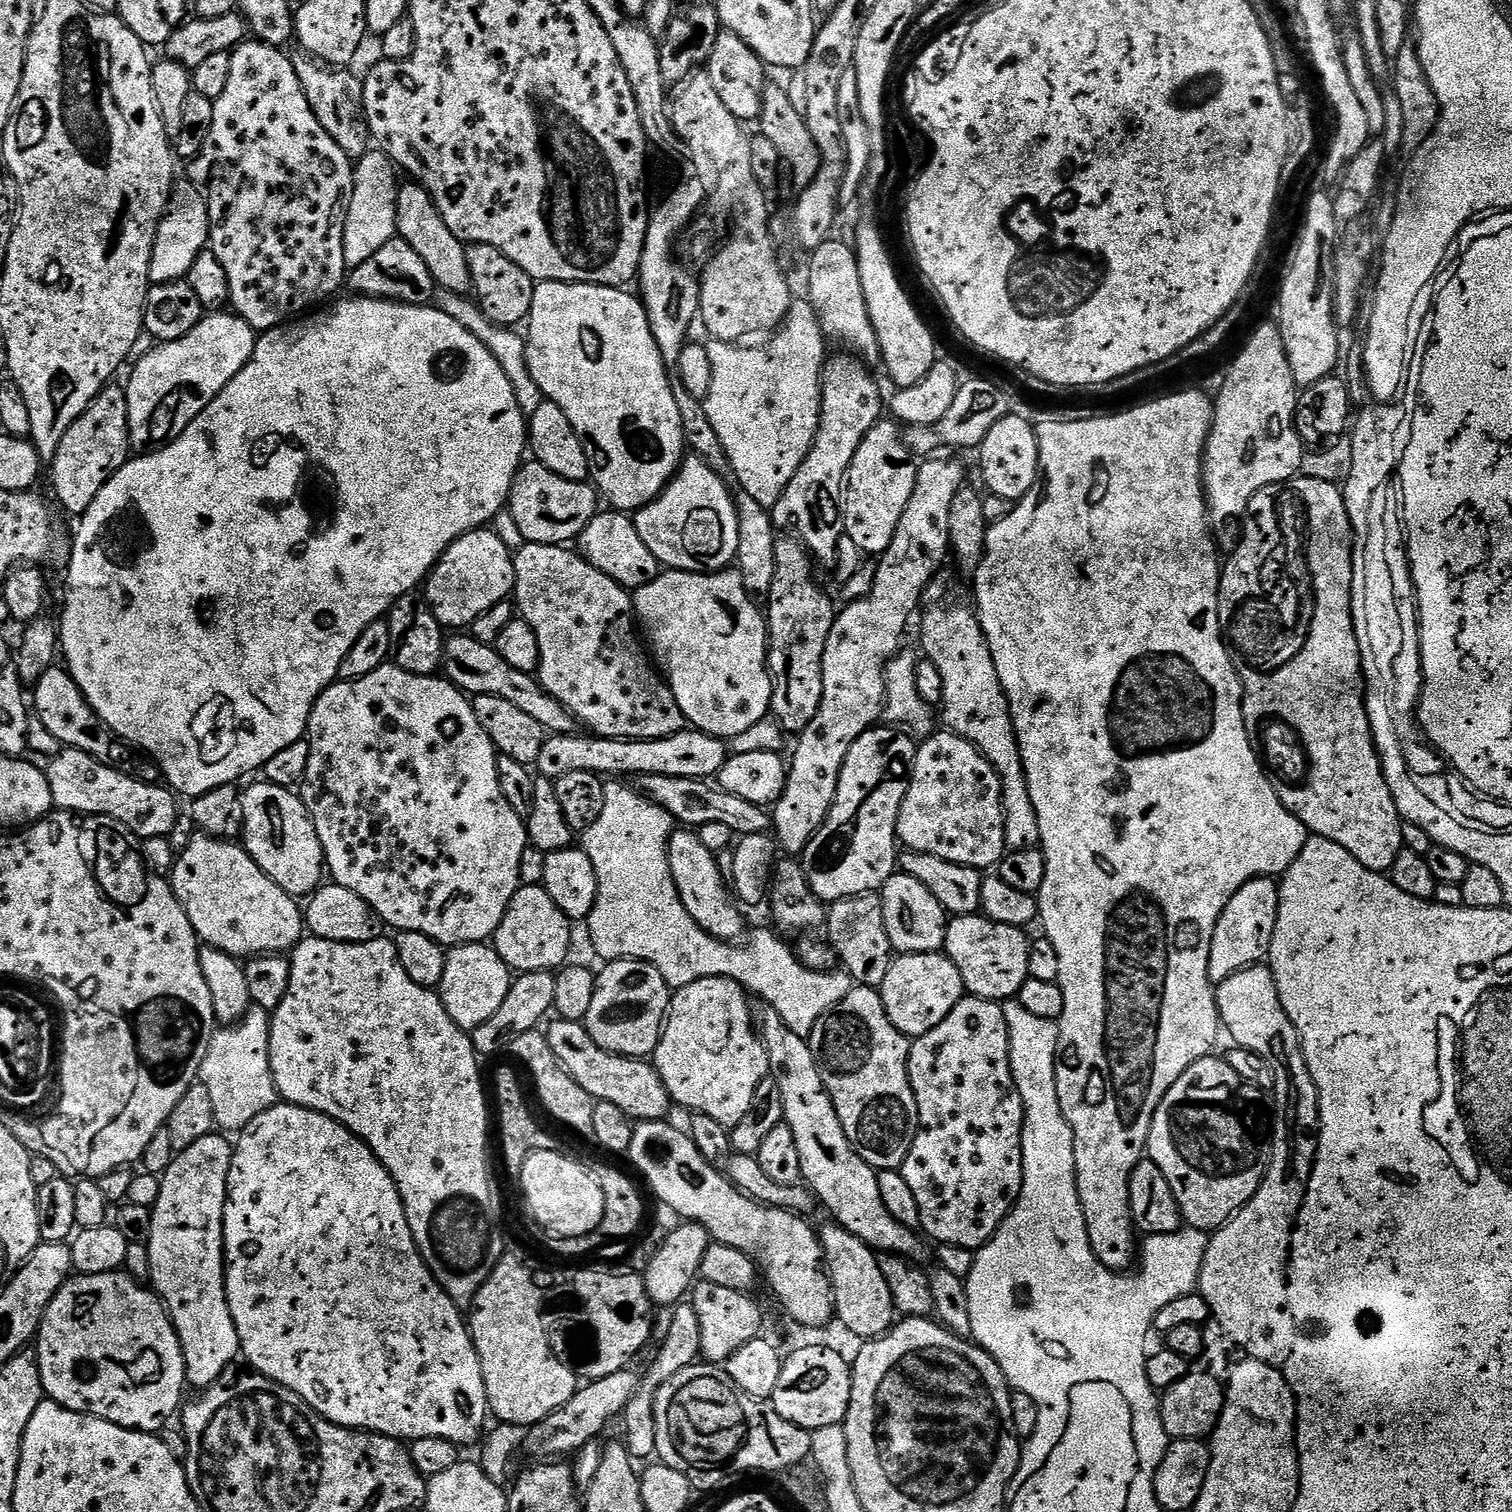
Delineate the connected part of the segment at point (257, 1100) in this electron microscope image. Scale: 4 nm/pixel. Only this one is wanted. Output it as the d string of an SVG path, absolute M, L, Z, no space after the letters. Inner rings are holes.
M253 1006L248 1009L248 1013L237 1024L221 1027L212 1033L212 1041L206 1050L206 1058L202 1058L198 1080L199 1083L206 1086L206 1090L210 1094L214 1106L216 1128L225 1133L239 1133L250 1122L254 1122L254 1118L258 1118L258 1114L270 1110L278 1102L276 1083L270 1070L271 1029L272 1017L270 1013L265 1008Z

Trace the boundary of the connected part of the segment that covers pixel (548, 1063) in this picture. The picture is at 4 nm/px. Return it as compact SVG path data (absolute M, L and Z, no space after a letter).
M537 1030L522 1034L512 1043L511 1055L516 1055L522 1063L528 1067L528 1072L532 1075L532 1080L536 1083L536 1096L540 1099L540 1104L557 1120L560 1124L565 1124L568 1128L573 1128L580 1136L591 1138L594 1134L594 1106L596 1101L570 1074L564 1071L563 1066L554 1058L554 1050L550 1050L550 1042L543 1031Z

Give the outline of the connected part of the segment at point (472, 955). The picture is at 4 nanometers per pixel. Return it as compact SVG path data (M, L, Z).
M484 942L458 944L446 955L446 974L442 974L438 995L452 1021L460 1028L471 1030L482 1026L502 1006L513 979L513 969L496 953L495 947Z

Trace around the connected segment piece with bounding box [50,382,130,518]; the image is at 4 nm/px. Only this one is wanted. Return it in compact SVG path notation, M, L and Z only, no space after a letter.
M113 382L100 392L98 398L78 418L78 422L66 430L66 438L62 438L56 457L50 461L56 496L73 518L83 516L94 498L98 498L98 490L102 490L109 478L130 459L128 394L118 385Z

